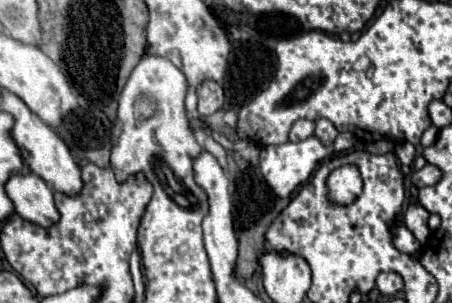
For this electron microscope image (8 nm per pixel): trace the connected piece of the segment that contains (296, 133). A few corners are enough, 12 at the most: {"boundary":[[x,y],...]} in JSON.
{"boundary":[[297,120],[291,126],[291,142],[313,136],[315,122]]}

